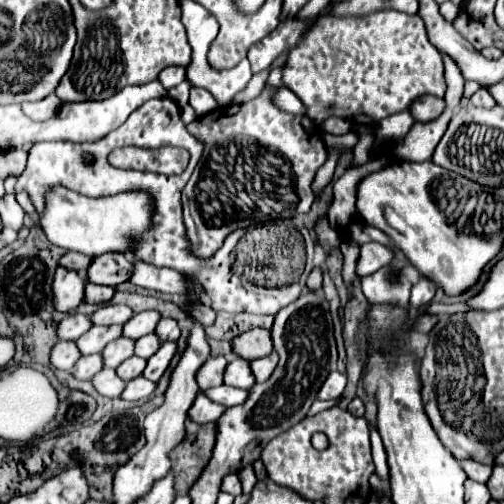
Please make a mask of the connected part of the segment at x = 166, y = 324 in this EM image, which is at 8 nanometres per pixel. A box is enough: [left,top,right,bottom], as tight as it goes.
[155,319,181,341]

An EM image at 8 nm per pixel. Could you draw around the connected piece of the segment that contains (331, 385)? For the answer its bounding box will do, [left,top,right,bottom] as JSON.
[319,371,347,399]

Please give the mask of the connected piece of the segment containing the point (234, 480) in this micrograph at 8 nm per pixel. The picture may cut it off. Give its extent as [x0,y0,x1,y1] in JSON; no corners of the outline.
[221,475,241,495]

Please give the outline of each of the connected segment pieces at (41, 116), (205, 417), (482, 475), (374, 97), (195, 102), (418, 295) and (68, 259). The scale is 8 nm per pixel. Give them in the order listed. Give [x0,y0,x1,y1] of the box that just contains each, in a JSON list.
[[21,93,61,121],[189,391,225,423],[461,461,491,483],[282,9,447,125],[189,87,217,117],[409,279,437,309],[61,253,93,273]]

